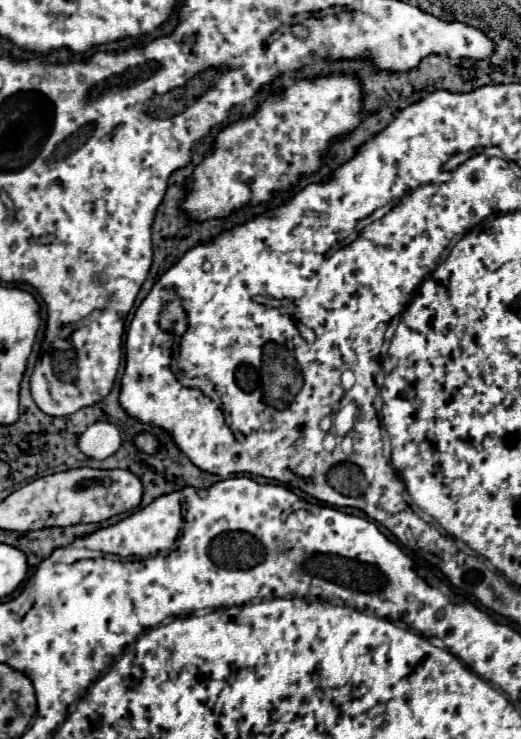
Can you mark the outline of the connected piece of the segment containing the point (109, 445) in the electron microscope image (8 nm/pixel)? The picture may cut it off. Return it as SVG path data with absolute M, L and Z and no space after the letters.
M107 421L93 423L79 437L79 449L91 459L107 459L119 449L119 445L121 445L119 431L113 423Z

